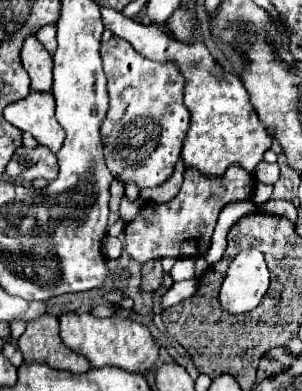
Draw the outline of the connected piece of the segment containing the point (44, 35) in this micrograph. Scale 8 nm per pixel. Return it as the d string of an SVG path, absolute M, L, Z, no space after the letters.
M44 25L38 33L36 33L38 41L50 51L54 53L56 51L56 25Z

